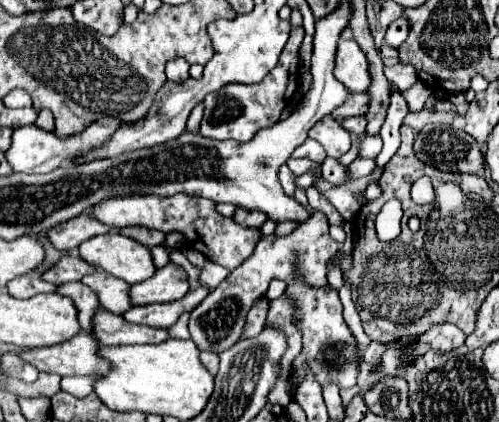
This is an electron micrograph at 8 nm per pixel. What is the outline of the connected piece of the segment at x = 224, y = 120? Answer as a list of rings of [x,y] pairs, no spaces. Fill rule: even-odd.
[[[291,26],[291,36],[283,48],[283,54],[279,56],[277,66],[263,78],[259,84],[231,84],[223,86],[215,92],[211,92],[205,98],[205,116],[201,122],[201,134],[215,140],[237,140],[247,142],[255,136],[257,130],[267,128],[275,124],[283,112],[283,108],[289,104],[289,100],[295,96],[299,88],[299,80],[291,68],[299,68],[299,46],[303,42],[303,28]]]

